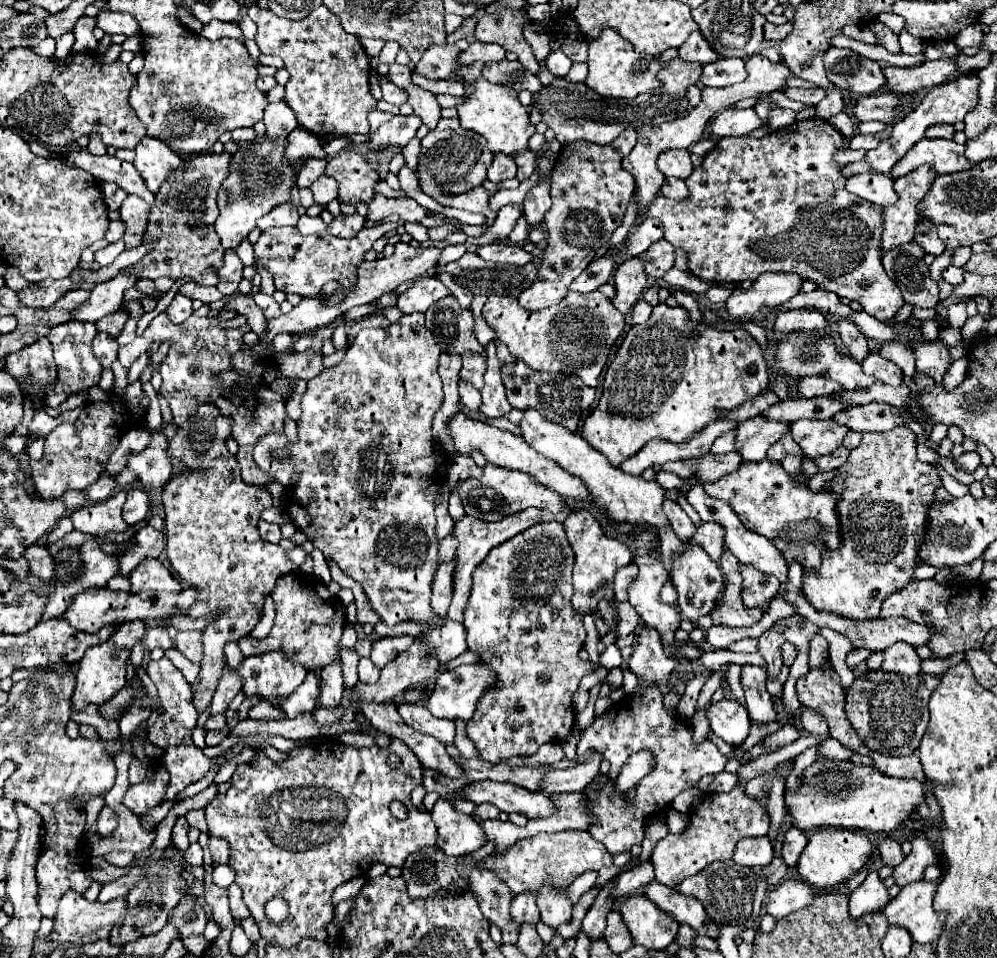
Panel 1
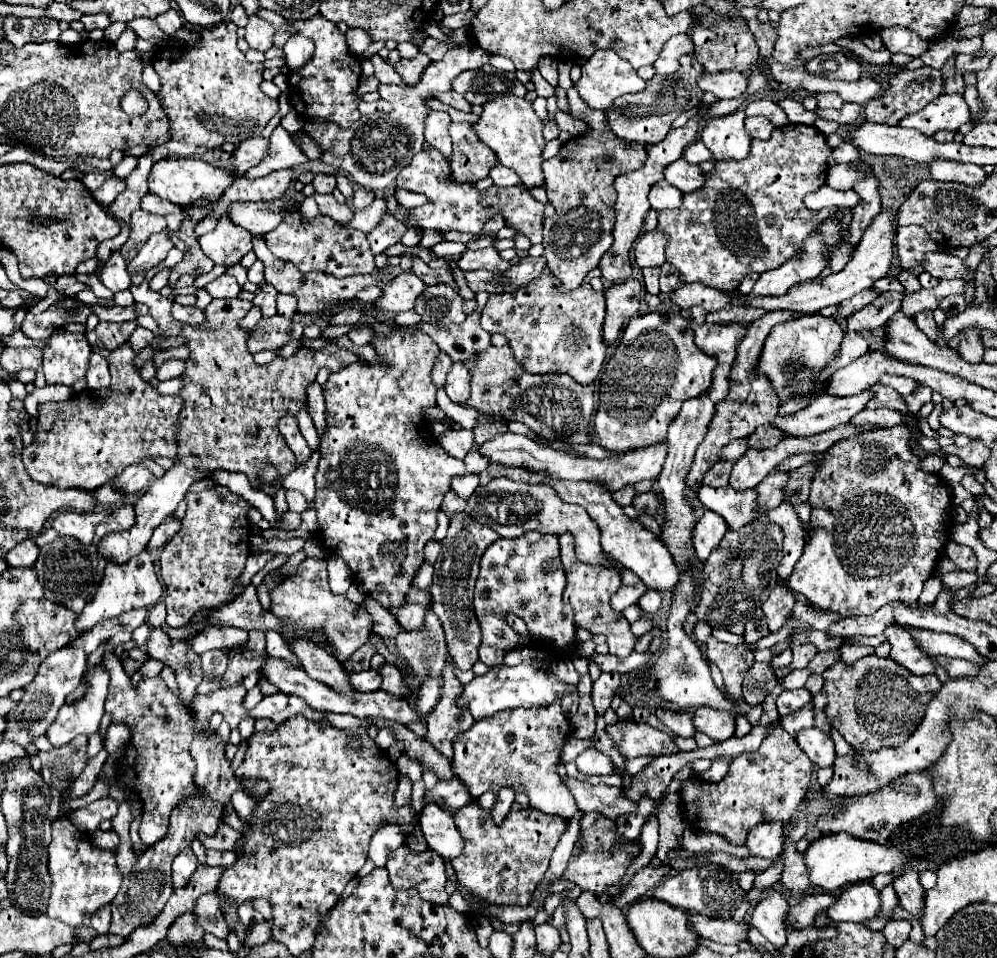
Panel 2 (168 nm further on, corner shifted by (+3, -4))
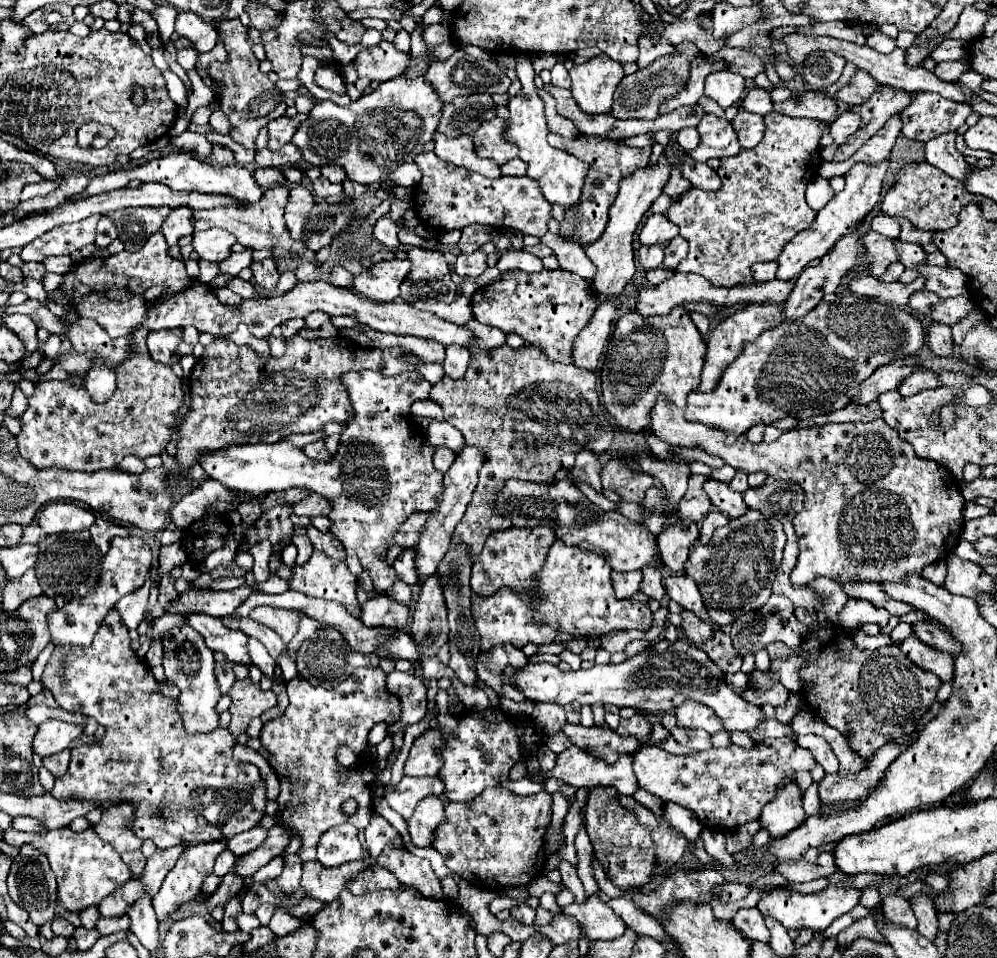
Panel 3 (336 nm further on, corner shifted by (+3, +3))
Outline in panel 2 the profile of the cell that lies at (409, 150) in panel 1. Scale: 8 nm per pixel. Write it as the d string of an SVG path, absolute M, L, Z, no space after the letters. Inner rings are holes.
M434 147L430 149L422 149L420 153L416 153L410 161L410 165L406 165L398 177L396 177L396 185L414 193L424 193L430 203L422 205L422 207L414 207L414 209L406 209L406 207L398 207L394 217L400 221L406 221L410 227L420 229L420 231L464 231L464 233L478 233L482 229L482 225L493 217L494 214L501 213L506 219L506 223L514 229L518 229L520 233L524 233L532 243L542 243L542 221L544 221L544 205L538 203L534 197L528 192L523 185L515 185L512 187L502 188L493 185L488 193L480 193L474 185L456 185L456 183L448 183L448 161L444 159L444 155L440 155L440 151L436 151Z

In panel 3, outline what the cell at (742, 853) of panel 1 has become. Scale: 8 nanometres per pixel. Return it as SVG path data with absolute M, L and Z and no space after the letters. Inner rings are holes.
M788 782L774 800L766 804L762 810L760 822L762 828L770 830L772 838L784 836L786 832L798 828L806 820L804 808L802 808L802 790L796 782Z

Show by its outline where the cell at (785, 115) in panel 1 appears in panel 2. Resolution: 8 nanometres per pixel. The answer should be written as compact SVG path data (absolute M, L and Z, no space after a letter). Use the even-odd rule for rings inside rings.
M748 117L746 119L746 131L750 133L750 137L754 139L770 139L772 131L776 129L776 125L772 125L766 117Z

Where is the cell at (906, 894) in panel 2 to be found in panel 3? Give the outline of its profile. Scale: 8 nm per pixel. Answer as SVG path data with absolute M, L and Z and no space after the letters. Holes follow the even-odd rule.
M916 894L910 902L914 908L914 914L918 916L918 928L916 930L922 932L922 936L926 936L930 942L934 942L936 936L940 934L938 914L936 914L934 902L924 894Z

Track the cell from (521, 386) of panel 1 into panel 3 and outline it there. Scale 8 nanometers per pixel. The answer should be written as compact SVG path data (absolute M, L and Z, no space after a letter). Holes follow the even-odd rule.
M504 344L500 348L472 354L466 376L460 380L444 376L438 384L434 384L432 400L442 406L444 420L462 432L464 446L484 450L478 486L452 536L452 544L468 546L472 558L482 552L482 546L492 532L512 528L512 522L504 520L494 508L498 490L506 480L516 478L550 484L554 474L562 468L562 454L578 452L582 448L594 454L608 452L614 440L616 422L598 398L594 372L582 372L572 364L550 362L548 356L534 346L514 350ZM526 434L534 438L538 456L508 460L512 442ZM540 468L546 468L546 472L540 472Z

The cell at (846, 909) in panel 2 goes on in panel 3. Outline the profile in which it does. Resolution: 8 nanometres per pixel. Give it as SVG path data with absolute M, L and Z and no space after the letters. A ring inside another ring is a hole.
M828 886L824 892L818 894L800 894L794 890L770 890L766 892L756 908L760 910L762 916L772 916L776 918L784 928L812 928L812 930L826 930L838 916L850 912L858 902L860 902L860 890L856 888L836 888Z

